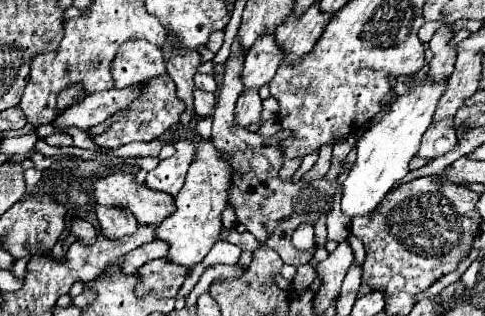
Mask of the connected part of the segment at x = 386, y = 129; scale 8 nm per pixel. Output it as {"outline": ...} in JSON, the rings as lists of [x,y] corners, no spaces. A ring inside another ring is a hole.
{"outline":[[[426,75],[420,83],[406,81],[406,85],[408,91],[404,95],[398,95],[390,105],[390,111],[376,125],[368,127],[358,141],[358,159],[342,187],[342,213],[350,219],[374,211],[374,207],[384,199],[384,195],[406,177],[406,173],[410,171],[408,163],[420,149],[420,139],[432,123],[436,105],[442,93],[446,93],[448,81],[436,83]]]}

